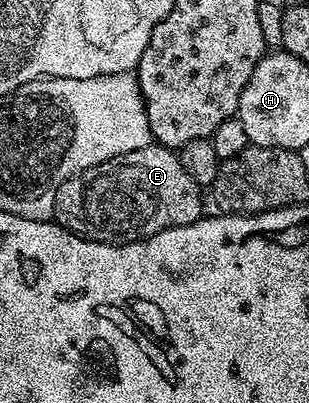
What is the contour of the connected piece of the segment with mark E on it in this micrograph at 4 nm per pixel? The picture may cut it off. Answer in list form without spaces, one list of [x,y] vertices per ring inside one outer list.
[[[151,143],[143,147],[143,149],[137,149],[136,151],[128,151],[124,155],[114,158],[112,163],[104,165],[97,165],[96,167],[88,167],[84,172],[77,173],[75,177],[70,178],[69,181],[64,182],[58,189],[58,198],[56,201],[56,209],[59,214],[63,213],[64,224],[71,233],[78,234],[79,237],[89,237],[92,241],[108,241],[111,243],[125,243],[128,241],[145,241],[146,238],[156,235],[160,231],[165,229],[171,229],[172,227],[180,227],[181,225],[187,225],[188,223],[196,223],[204,215],[204,209],[202,209],[202,193],[204,193],[203,186],[195,183],[192,179],[192,175],[188,175],[188,171],[184,171],[184,167],[180,163],[177,152],[173,149],[168,149],[164,145],[157,143]]]

